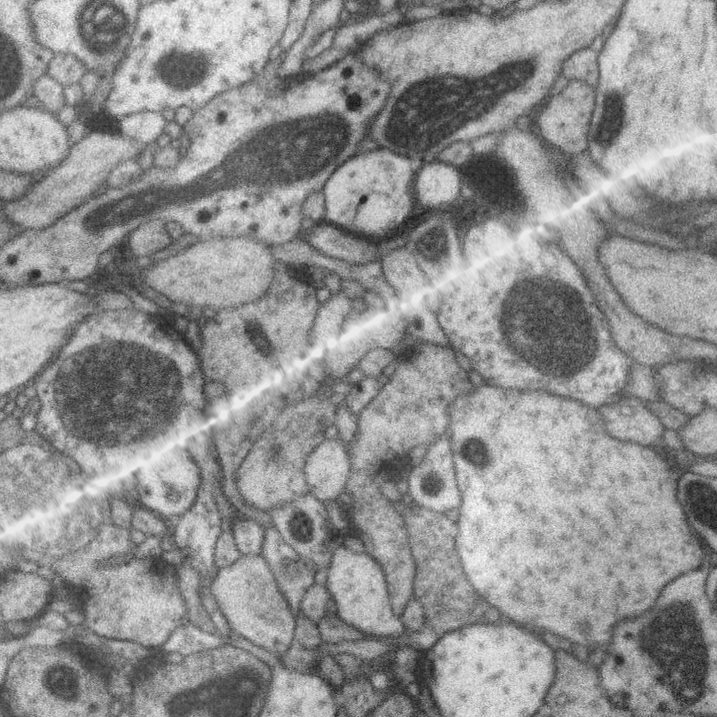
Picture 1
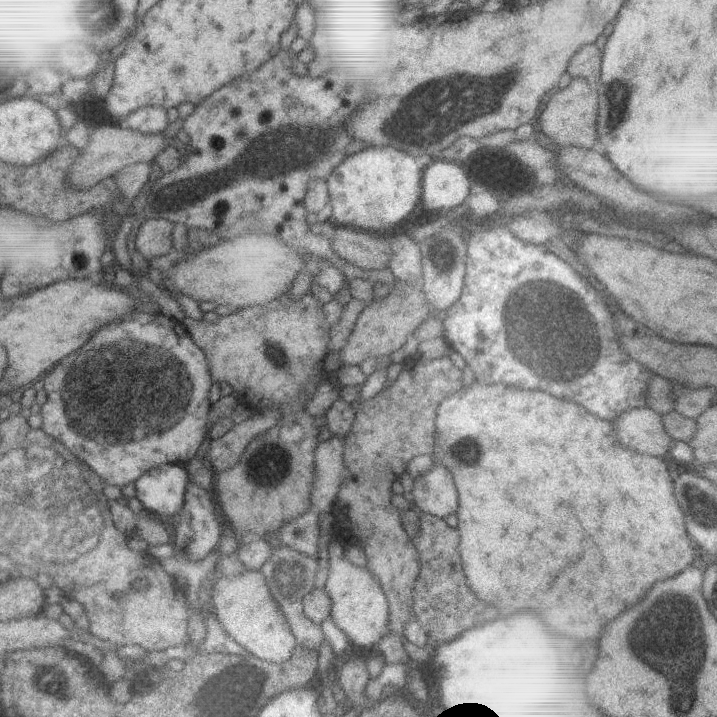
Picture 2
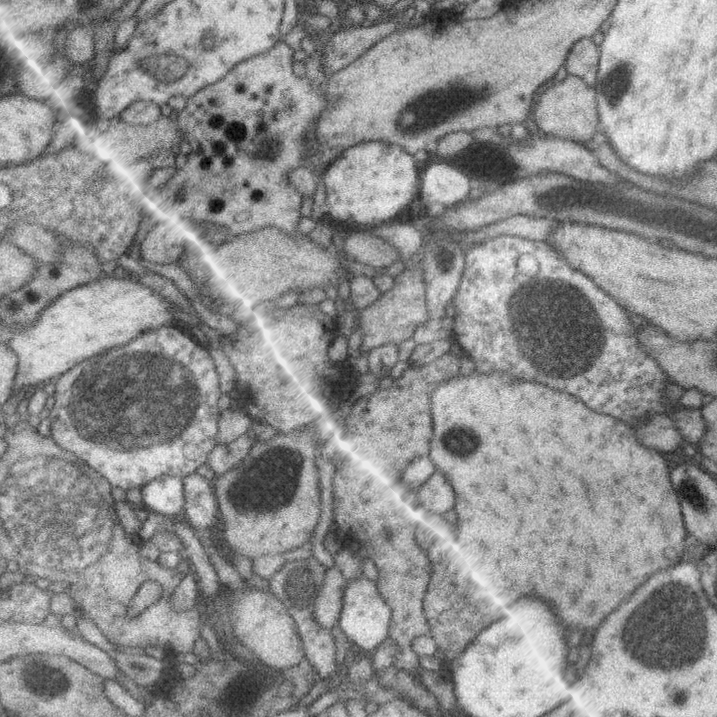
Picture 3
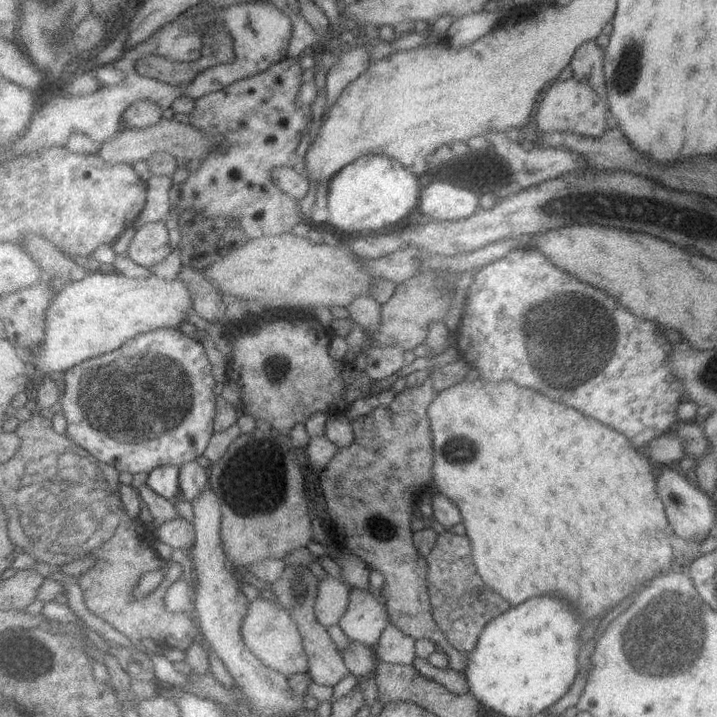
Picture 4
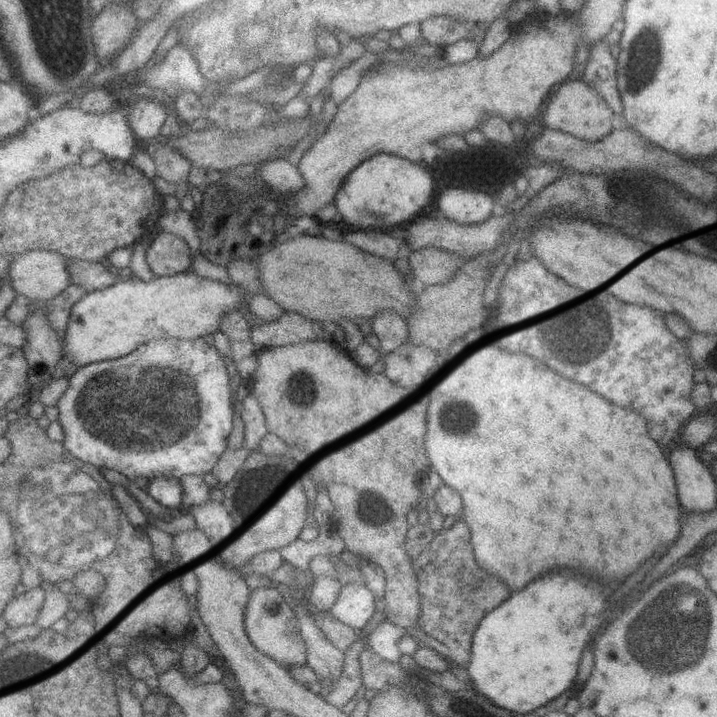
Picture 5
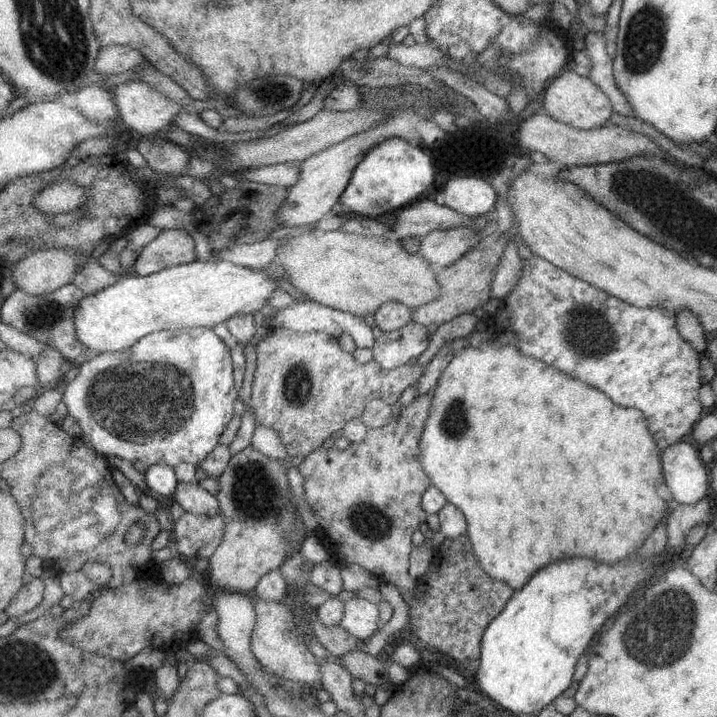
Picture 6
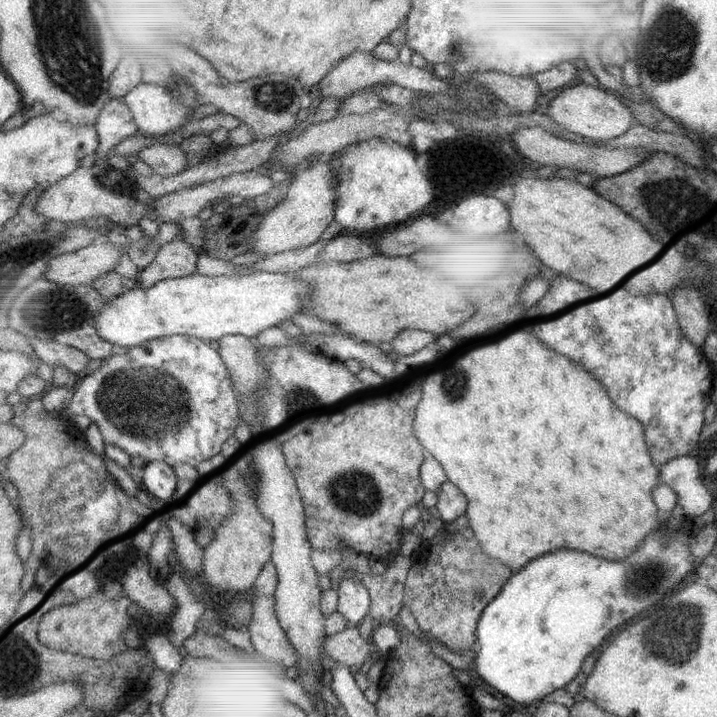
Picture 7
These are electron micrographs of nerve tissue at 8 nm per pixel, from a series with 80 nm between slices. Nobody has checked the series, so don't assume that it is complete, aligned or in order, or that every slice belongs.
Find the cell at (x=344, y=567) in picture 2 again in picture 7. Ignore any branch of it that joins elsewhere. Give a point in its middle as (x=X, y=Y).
(x=355, y=597)

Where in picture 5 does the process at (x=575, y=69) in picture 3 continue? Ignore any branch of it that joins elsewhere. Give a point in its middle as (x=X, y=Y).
(x=601, y=72)

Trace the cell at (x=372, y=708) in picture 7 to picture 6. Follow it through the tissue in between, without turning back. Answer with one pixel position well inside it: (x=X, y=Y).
(x=338, y=682)

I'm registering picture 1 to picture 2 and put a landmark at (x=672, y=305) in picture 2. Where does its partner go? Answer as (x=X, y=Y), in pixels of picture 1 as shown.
(x=678, y=302)

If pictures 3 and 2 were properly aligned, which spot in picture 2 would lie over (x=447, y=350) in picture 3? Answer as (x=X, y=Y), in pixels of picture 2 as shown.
(x=451, y=355)

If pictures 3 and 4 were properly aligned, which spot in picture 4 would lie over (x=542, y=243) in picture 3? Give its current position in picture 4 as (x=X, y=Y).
(x=550, y=253)

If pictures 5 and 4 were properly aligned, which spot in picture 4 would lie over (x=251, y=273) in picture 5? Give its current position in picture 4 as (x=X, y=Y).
(x=239, y=267)

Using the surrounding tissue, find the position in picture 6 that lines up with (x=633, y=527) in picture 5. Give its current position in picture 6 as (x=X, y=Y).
(x=626, y=527)

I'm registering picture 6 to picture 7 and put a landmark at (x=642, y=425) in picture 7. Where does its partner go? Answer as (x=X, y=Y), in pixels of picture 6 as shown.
(x=640, y=409)

